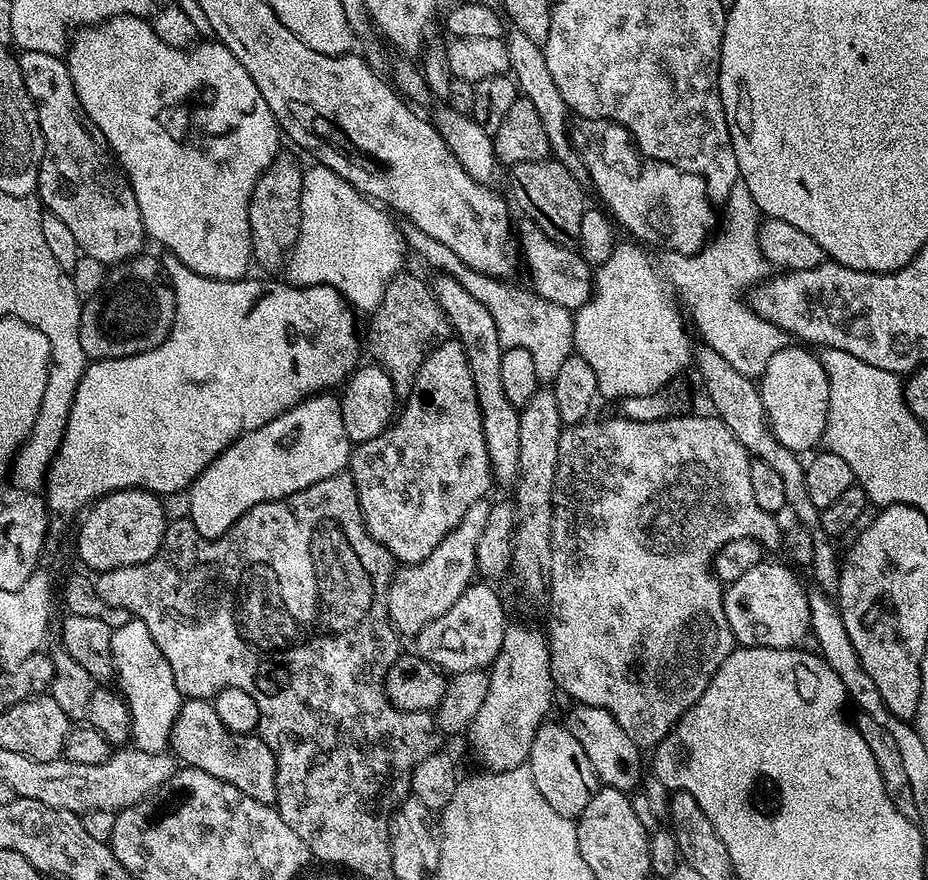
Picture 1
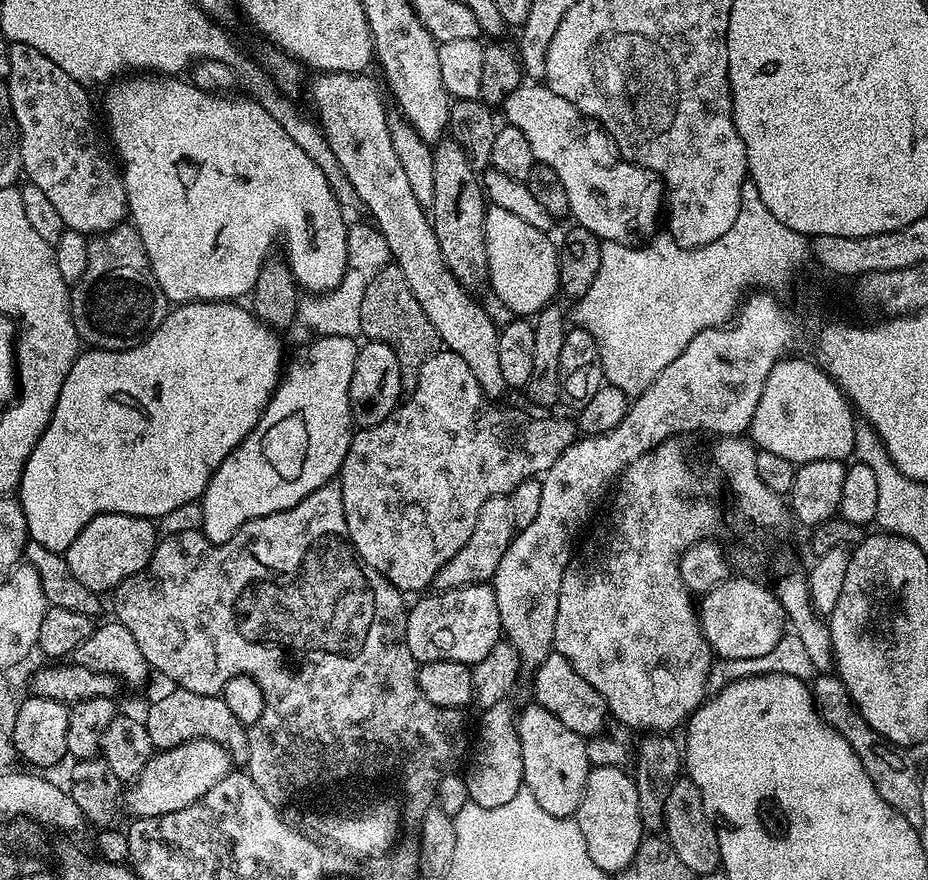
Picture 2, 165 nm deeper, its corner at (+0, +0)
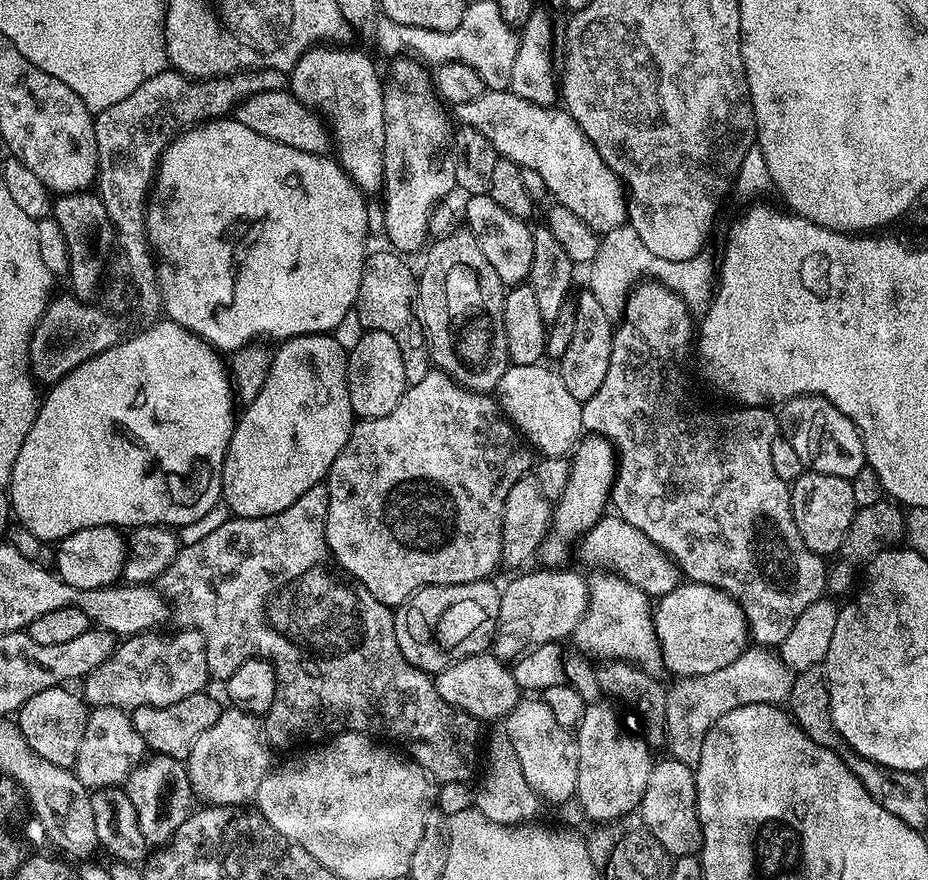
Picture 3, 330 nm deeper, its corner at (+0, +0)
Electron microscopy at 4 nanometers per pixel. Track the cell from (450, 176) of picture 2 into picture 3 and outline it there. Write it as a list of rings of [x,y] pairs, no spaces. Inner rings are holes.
[[[460,226],[448,233],[447,236],[441,236],[431,241],[430,247],[427,249],[428,257],[424,260],[424,269],[419,269],[418,283],[416,285],[416,317],[420,320],[420,328],[424,331],[424,345],[428,347],[428,359],[433,369],[446,373],[454,383],[462,385],[464,388],[470,389],[472,392],[491,393],[499,384],[503,372],[510,365],[508,358],[508,347],[506,346],[506,326],[502,318],[502,310],[504,309],[504,293],[506,285],[502,282],[502,278],[498,278],[498,270],[494,270],[494,266],[490,266],[490,261],[486,259],[486,254],[482,254],[482,246],[478,246],[476,235],[467,227]]]

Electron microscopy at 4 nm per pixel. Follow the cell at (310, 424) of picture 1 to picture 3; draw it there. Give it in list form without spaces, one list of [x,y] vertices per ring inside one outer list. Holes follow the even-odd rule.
[[[335,335],[294,336],[281,344],[284,345],[280,349],[275,349],[272,365],[254,402],[239,413],[224,455],[224,472],[220,475],[222,500],[225,505],[228,503],[233,517],[269,516],[293,504],[302,493],[327,477],[328,467],[352,432],[348,357]]]

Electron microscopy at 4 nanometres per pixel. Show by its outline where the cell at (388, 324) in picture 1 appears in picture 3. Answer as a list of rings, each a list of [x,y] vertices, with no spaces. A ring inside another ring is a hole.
[[[369,251],[365,255],[354,311],[365,329],[382,330],[398,342],[398,350],[402,350],[402,366],[406,366],[406,382],[408,385],[417,384],[430,371],[428,347],[424,345],[424,331],[420,328],[414,307],[418,276],[414,268],[412,272],[411,266],[404,261],[407,259],[403,255],[387,251]]]

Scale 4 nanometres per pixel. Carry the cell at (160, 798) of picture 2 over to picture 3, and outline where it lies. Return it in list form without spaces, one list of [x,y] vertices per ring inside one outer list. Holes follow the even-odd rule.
[[[240,706],[225,707],[218,720],[192,743],[186,767],[193,793],[209,805],[247,805],[270,770],[268,752],[270,745],[264,739],[261,717]]]

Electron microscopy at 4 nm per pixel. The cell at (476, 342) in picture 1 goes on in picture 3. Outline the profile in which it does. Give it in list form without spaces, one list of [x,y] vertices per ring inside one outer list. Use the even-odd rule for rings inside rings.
[[[309,46],[297,58],[290,73],[290,91],[316,111],[326,121],[330,129],[330,140],[336,146],[335,159],[348,178],[365,194],[379,193],[384,187],[384,90],[376,74],[376,66],[371,58],[356,48],[316,48]]]

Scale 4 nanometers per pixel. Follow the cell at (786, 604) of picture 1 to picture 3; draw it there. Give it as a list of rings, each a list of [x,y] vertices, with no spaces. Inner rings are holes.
[[[681,582],[677,588],[670,590],[665,596],[655,601],[652,621],[654,630],[658,634],[664,668],[672,671],[673,677],[676,678],[713,673],[714,670],[719,670],[722,666],[734,662],[750,644],[748,623],[738,602],[734,602],[734,598],[730,598],[722,590],[709,584]]]

